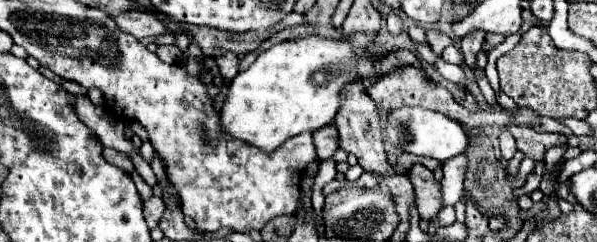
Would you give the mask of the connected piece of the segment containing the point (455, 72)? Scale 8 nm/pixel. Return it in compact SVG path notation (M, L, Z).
M439 58L439 62L435 64L435 68L437 68L437 72L439 72L443 78L447 78L447 80L451 80L451 82L455 82L455 84L467 86L467 76L465 76L465 72L463 72L461 66L447 64L447 62L443 62L443 60Z

